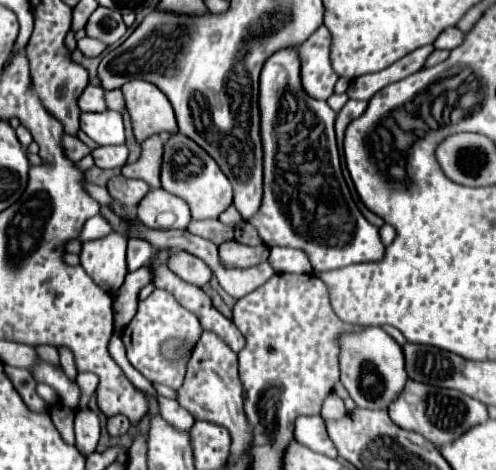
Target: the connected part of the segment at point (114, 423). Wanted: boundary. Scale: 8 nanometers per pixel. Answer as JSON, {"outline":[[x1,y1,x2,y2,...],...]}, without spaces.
{"outline":[[114,416,114,418,108,418,108,424,106,424,106,430,110,436,122,436,126,434,130,428,130,422,124,418,124,416]]}

